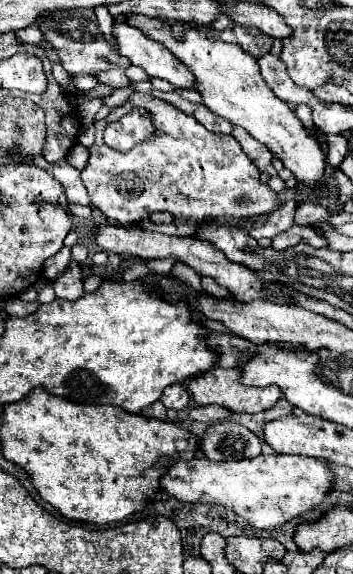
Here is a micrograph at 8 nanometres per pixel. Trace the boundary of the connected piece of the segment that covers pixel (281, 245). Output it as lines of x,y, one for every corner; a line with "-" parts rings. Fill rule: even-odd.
292,224
288,230
280,232
276,238
272,238
272,248
274,250
286,250
286,248
296,246
300,242
306,242
310,246
328,246
328,240
322,234
318,234
312,226

